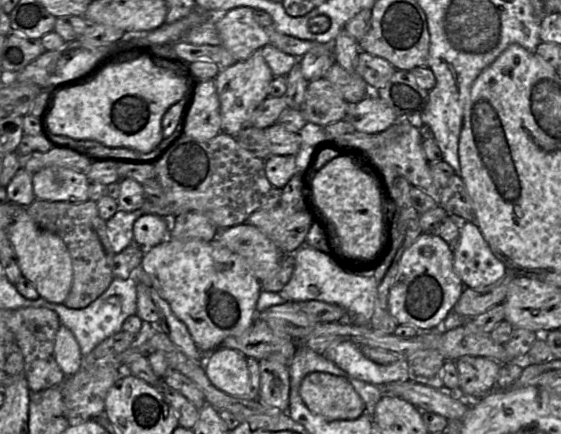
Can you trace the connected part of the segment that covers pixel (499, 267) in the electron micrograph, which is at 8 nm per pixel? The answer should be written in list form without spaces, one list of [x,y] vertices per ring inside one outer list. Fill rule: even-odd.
[[[474,221],[461,222],[459,237],[454,247],[453,267],[464,286],[472,289],[494,284],[508,272],[505,264],[493,254]]]

